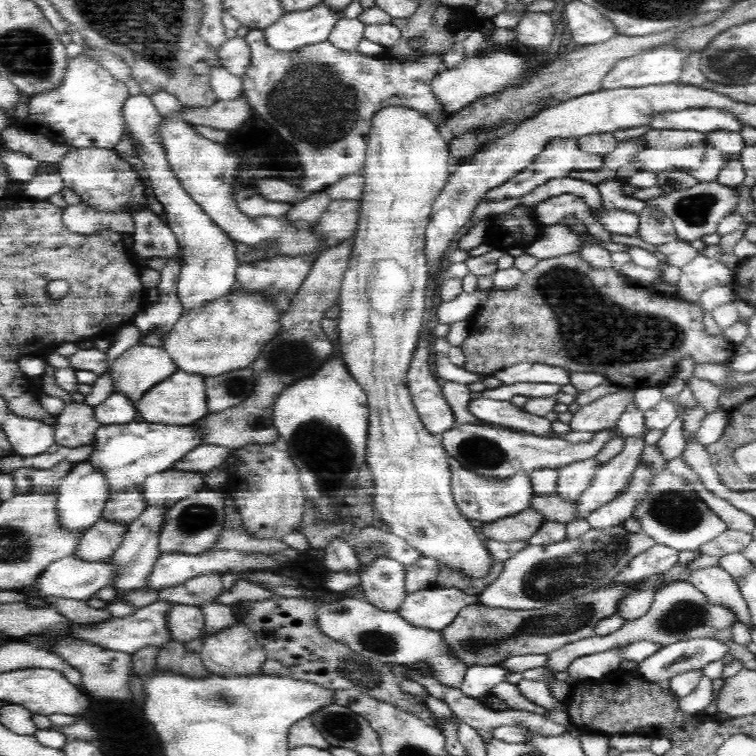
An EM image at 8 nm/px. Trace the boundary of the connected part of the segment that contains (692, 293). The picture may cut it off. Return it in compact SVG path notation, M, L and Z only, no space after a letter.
M702 252L681 270L677 284L678 294L680 298L694 303L707 288L733 284L734 280L734 270Z

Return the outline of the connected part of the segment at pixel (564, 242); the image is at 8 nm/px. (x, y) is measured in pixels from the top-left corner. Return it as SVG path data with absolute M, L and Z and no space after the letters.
M545 225L542 228L540 240L524 249L526 254L542 260L572 252L572 250L578 251L582 240L588 241L589 238L578 238L568 225Z

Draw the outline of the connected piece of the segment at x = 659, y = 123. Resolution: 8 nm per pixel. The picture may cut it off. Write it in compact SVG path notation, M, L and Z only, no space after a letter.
M690 109L658 115L650 125L656 130L696 130L706 134L717 130L739 132L742 128L736 117L714 109Z

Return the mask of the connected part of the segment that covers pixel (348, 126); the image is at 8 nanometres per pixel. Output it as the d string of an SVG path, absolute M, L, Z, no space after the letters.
M250 29L248 34L246 34L245 39L247 40L250 49L250 64L248 64L248 68L246 68L246 72L244 72L242 76L243 90L244 93L246 93L246 97L248 97L248 101L252 103L256 114L261 118L264 118L268 124L272 124L272 126L274 126L274 128L276 128L276 130L284 136L284 139L295 147L295 153L296 155L299 155L300 161L297 164L294 164L291 168L285 168L285 172L287 175L287 169L294 169L294 175L295 173L300 173L301 181L299 184L303 185L306 190L318 190L320 192L329 187L331 184L339 181L342 177L360 174L364 170L369 132L373 125L373 116L382 109L390 107L410 109L420 113L424 119L432 120L432 122L434 117L442 117L446 120L450 116L450 112L447 112L447 108L445 108L445 105L442 105L442 101L438 99L438 96L436 96L436 93L434 93L434 89L432 89L431 86L431 80L434 76L436 76L436 73L444 71L441 56L436 55L426 60L402 63L401 61L397 61L396 59L392 59L390 57L377 59L364 56L358 52L346 53L336 49L334 45L328 43L327 41L308 45L293 51L277 51L266 45L266 43L264 43L264 38L263 30Z

